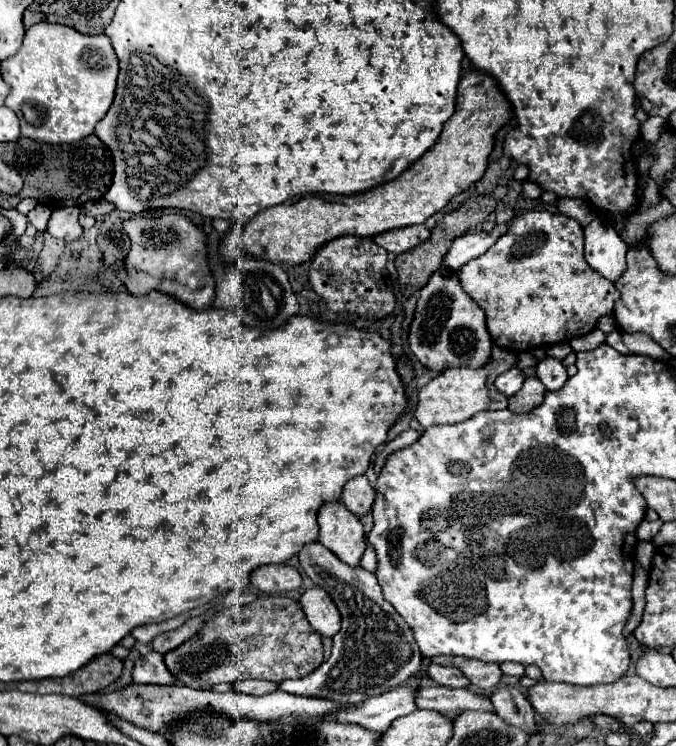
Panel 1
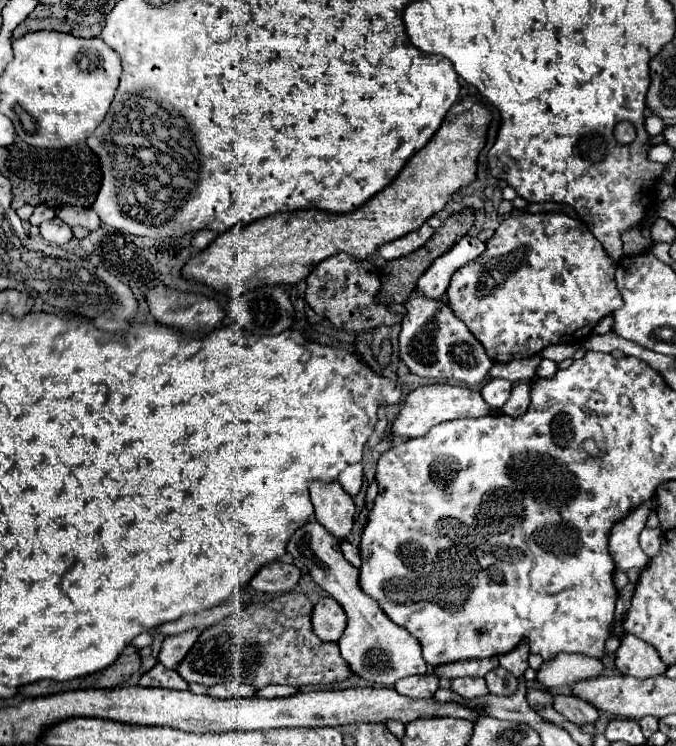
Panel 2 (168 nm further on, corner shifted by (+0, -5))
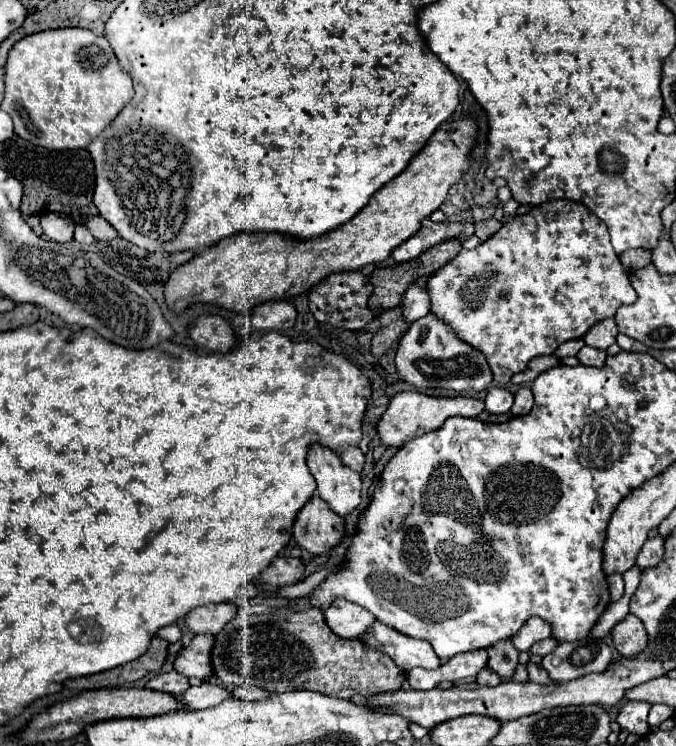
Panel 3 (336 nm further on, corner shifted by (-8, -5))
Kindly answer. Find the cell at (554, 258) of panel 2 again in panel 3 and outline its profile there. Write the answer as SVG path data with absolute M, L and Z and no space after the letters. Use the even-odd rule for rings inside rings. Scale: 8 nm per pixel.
M555 199L549 203L541 203L541 205L533 207L529 213L517 215L511 221L503 223L503 227L493 237L489 237L485 243L481 243L479 247L461 249L459 255L451 263L447 263L443 269L439 269L435 275L431 275L427 279L427 295L431 301L431 315L441 317L441 321L445 325L449 325L457 337L461 337L461 341L469 343L471 347L475 347L477 351L481 351L485 355L485 359L491 367L491 373L493 373L493 381L497 385L507 385L509 379L515 373L523 371L533 357L553 355L561 343L571 341L571 339L581 339L597 321L613 317L621 305L631 305L637 301L637 293L633 291L633 287L629 283L629 273L623 269L617 253L611 247L611 239L609 239L609 231L605 227L605 223L601 223L601 219L597 219L597 215L593 215L583 203L569 201L569 199Z

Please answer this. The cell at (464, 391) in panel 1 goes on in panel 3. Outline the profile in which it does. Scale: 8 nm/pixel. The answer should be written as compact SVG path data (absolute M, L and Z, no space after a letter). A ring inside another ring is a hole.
M401 391L397 393L383 415L377 421L377 435L381 445L385 447L401 447L407 441L421 437L425 433L431 433L443 425L443 421L451 415L463 415L463 417L477 417L485 409L483 401L473 397L429 397L417 391Z

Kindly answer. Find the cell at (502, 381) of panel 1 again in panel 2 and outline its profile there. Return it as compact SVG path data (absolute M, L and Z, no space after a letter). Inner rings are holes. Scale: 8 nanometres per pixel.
M489 379L485 383L485 387L481 387L481 395L491 407L501 409L509 399L511 389L513 389L513 383L505 381L505 379Z

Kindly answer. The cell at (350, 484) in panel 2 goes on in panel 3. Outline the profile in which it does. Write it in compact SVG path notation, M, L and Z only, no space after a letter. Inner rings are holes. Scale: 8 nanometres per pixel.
M347 447L343 453L341 453L341 461L351 467L353 471L361 473L363 471L363 465L365 465L365 455L361 453L359 447Z

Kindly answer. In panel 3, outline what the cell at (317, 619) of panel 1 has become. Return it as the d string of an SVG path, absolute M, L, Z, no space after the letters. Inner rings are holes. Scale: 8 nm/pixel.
M337 599L325 611L325 621L335 635L349 639L349 637L363 635L377 619L373 617L373 613L365 611L361 605L355 605L345 599Z

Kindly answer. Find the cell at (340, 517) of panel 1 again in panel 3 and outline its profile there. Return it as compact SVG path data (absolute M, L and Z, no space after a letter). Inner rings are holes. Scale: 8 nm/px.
M311 443L307 465L317 481L319 497L325 499L337 515L345 517L361 503L361 475L345 467L335 451Z

